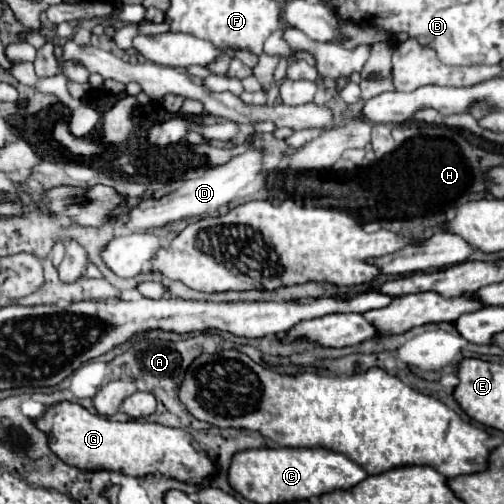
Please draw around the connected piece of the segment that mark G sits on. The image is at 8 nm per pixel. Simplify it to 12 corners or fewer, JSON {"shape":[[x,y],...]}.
{"shape":[[77,403],[35,421],[67,465],[203,485],[213,457],[185,431]]}

